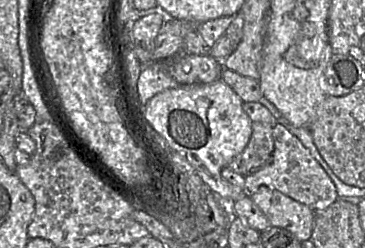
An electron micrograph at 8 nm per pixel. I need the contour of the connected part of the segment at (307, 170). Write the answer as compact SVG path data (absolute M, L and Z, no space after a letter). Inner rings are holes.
M277 123L272 127L274 149L270 160L259 170L245 176L244 191L250 197L265 186L277 190L312 210L328 207L338 199L335 185L309 150L286 127Z

